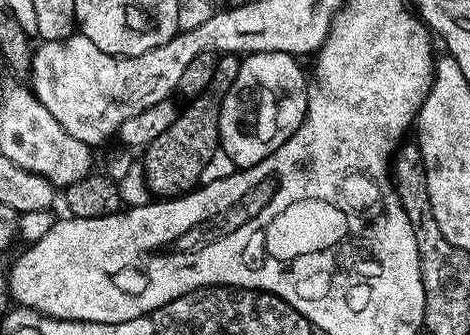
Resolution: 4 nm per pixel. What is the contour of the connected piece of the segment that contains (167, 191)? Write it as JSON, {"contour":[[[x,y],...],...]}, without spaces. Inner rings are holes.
{"contour":[[[222,55],[217,58],[212,81],[207,89],[189,102],[190,106],[183,108],[177,119],[166,131],[161,132],[150,145],[147,145],[140,158],[144,184],[151,194],[158,199],[180,197],[189,193],[202,181],[202,172],[206,161],[220,148],[218,139],[218,116],[222,110],[224,99],[236,83],[239,58],[234,55]]]}

